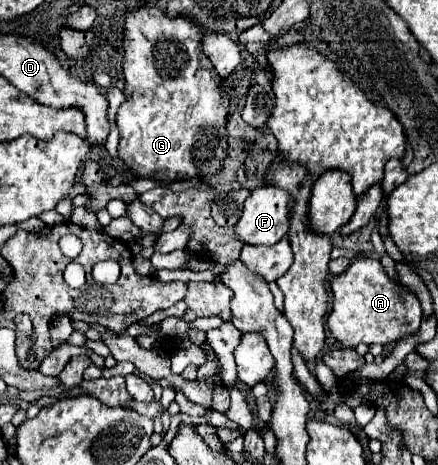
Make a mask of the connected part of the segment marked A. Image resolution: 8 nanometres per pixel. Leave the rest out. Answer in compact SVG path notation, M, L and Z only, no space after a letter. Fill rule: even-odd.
M360 257L356 261L352 261L352 265L340 273L334 275L330 279L330 289L332 289L332 311L328 313L326 325L330 335L342 343L342 347L356 347L358 343L380 343L380 345L388 345L388 343L396 343L402 337L412 335L414 331L418 331L420 327L420 305L404 305L402 301L408 297L408 291L404 291L402 285L396 285L394 281L390 281L380 265L380 261L370 259L370 257ZM410 311L416 311L416 317L410 317Z

